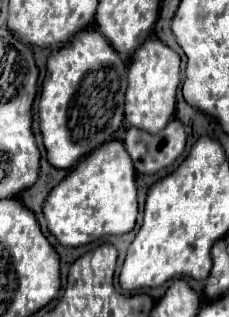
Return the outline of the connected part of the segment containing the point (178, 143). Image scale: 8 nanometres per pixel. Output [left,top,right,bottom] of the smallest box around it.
[124,118,184,174]

